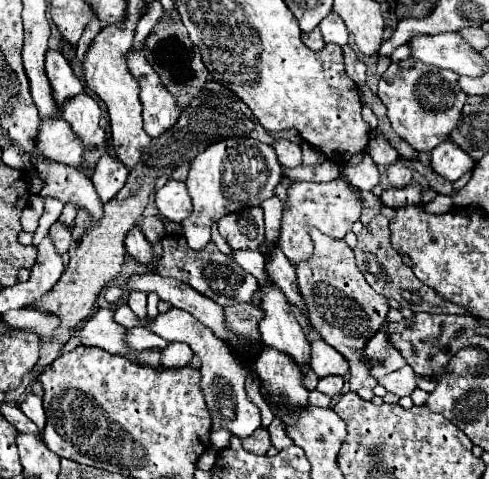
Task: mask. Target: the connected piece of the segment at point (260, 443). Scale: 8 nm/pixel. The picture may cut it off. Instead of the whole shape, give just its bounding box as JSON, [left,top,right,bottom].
[241,427,271,455]

